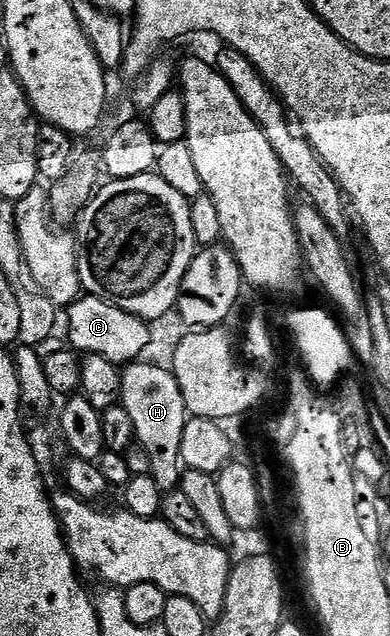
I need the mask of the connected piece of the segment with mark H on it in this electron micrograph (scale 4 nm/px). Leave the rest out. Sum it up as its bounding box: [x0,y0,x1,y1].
[121,360,187,492]

